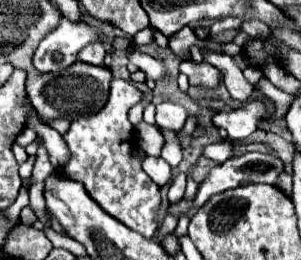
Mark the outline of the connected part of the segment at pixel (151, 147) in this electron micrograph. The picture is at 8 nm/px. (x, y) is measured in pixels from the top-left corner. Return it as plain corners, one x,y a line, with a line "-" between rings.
141,121
135,130
139,148
147,156
159,157
165,141
158,127

